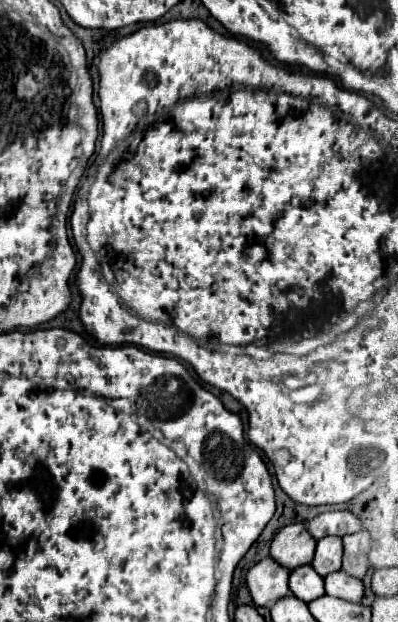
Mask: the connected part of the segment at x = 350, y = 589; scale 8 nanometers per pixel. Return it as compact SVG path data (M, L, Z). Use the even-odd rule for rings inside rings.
M342 569L326 575L324 583L326 583L326 595L332 595L332 597L338 597L338 599L358 603L362 599L362 595L364 595L362 581L352 577L352 575L348 575Z

